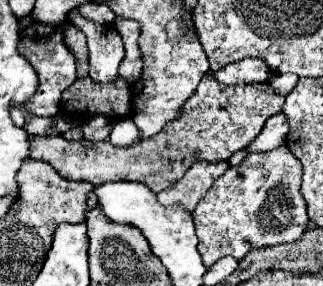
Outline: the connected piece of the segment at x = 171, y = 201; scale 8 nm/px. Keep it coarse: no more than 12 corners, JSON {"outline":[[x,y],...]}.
{"outline":[[196,162],[158,194],[168,208],[192,214],[228,168],[228,162]]}

